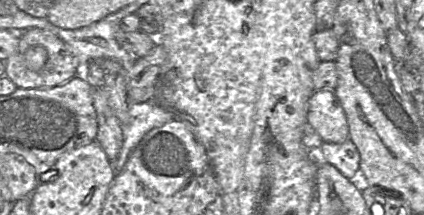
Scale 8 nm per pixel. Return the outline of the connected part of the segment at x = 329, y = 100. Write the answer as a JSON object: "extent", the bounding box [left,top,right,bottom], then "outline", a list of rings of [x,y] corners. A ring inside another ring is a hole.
{"extent":[307,89,349,144],"outline":[[[333,89],[314,92],[308,102],[307,120],[324,143],[341,144],[349,138],[347,117]]]}

